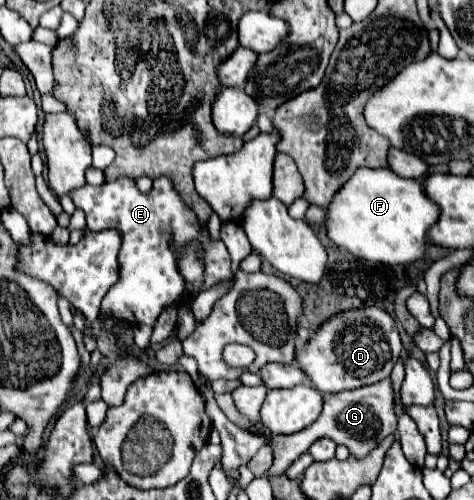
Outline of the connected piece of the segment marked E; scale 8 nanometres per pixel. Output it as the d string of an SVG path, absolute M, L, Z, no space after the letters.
M118 178L114 182L104 182L102 186L84 186L72 192L72 200L78 208L82 208L86 212L86 222L88 228L98 232L98 230L106 230L106 228L116 228L122 232L124 242L122 242L122 250L120 250L120 280L108 290L108 294L102 300L102 308L100 308L100 324L104 328L104 320L108 316L114 318L122 318L128 324L148 324L154 326L160 312L168 306L168 304L178 304L182 294L184 294L184 278L178 272L176 266L176 252L180 248L184 248L190 240L200 240L204 246L204 290L214 286L220 280L228 280L232 278L232 270L230 270L230 254L224 246L224 242L212 242L208 236L208 230L200 226L200 220L194 216L192 210L188 210L188 206L184 206L184 202L180 200L178 192L174 190L172 182L168 178L156 178L152 192L150 194L142 194L132 178Z

